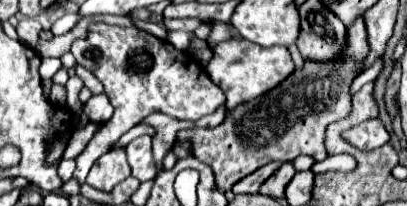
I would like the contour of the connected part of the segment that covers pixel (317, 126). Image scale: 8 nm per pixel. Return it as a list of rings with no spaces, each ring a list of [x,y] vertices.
[[[357,18],[347,28],[347,40],[349,50],[345,58],[335,62],[305,62],[299,72],[291,74],[271,92],[237,106],[217,128],[191,128],[177,134],[179,140],[191,142],[191,152],[197,160],[213,168],[219,190],[231,190],[235,182],[273,160],[289,162],[301,154],[309,154],[319,162],[329,156],[325,148],[325,130],[331,122],[351,112],[349,86],[355,74],[361,72],[363,58],[367,56],[363,18]]]

